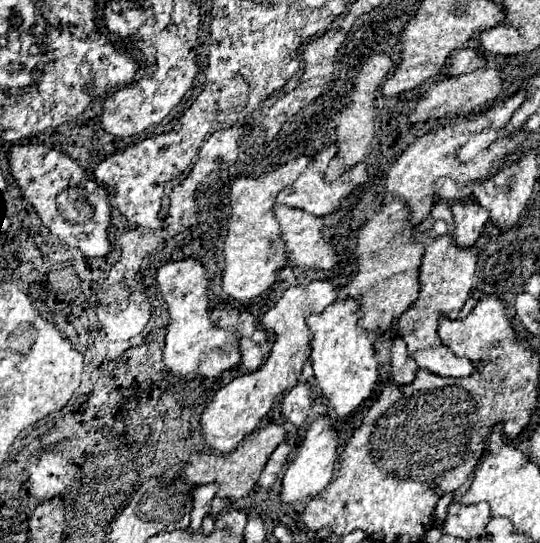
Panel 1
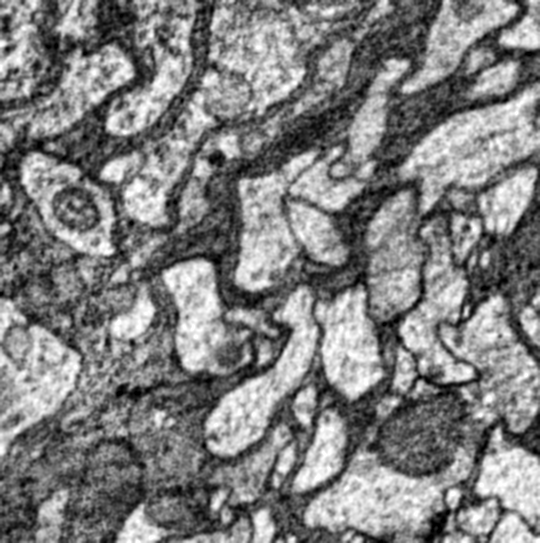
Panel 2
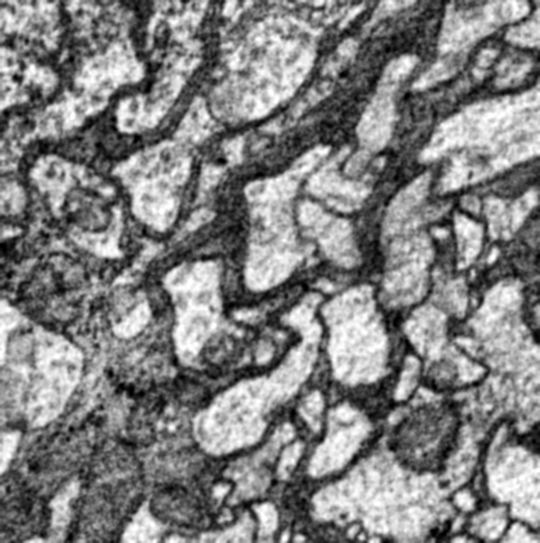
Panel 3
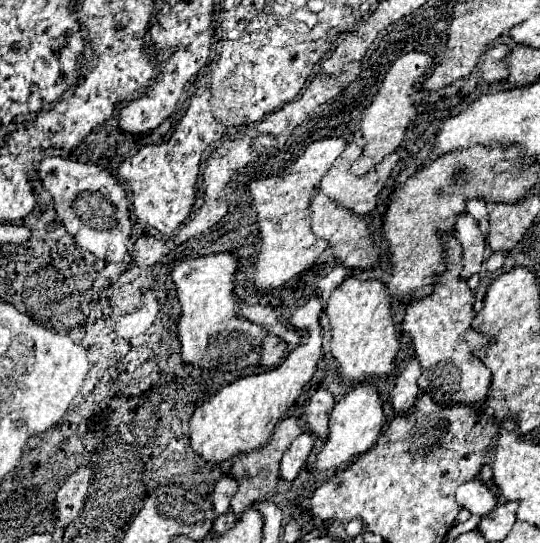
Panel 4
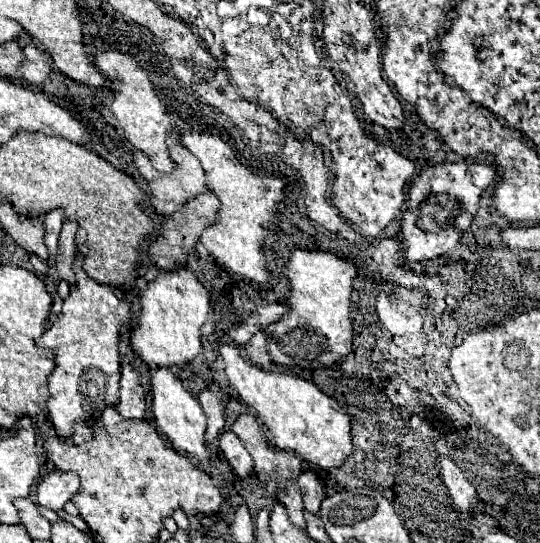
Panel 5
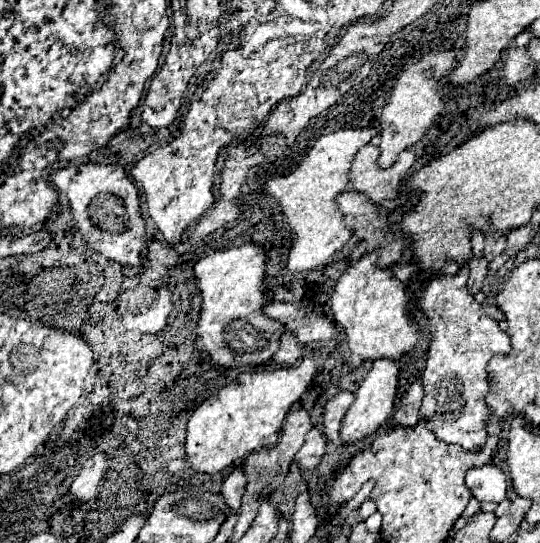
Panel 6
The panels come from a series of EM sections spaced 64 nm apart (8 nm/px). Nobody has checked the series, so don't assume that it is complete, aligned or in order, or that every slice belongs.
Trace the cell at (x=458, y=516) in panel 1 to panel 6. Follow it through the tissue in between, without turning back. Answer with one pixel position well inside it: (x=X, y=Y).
(x=507, y=525)

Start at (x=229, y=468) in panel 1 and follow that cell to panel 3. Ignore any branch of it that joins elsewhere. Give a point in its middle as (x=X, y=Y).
(x=252, y=473)

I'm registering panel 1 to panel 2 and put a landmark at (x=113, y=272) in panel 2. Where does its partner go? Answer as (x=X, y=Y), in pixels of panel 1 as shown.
(x=116, y=272)

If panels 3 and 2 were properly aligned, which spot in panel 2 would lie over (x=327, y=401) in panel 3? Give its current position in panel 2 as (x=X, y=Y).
(x=325, y=399)

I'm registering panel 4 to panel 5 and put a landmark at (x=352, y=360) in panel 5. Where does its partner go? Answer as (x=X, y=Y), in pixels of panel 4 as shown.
(x=187, y=360)

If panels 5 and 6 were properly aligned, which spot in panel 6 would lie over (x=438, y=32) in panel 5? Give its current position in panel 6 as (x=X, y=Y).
(x=101, y=32)

